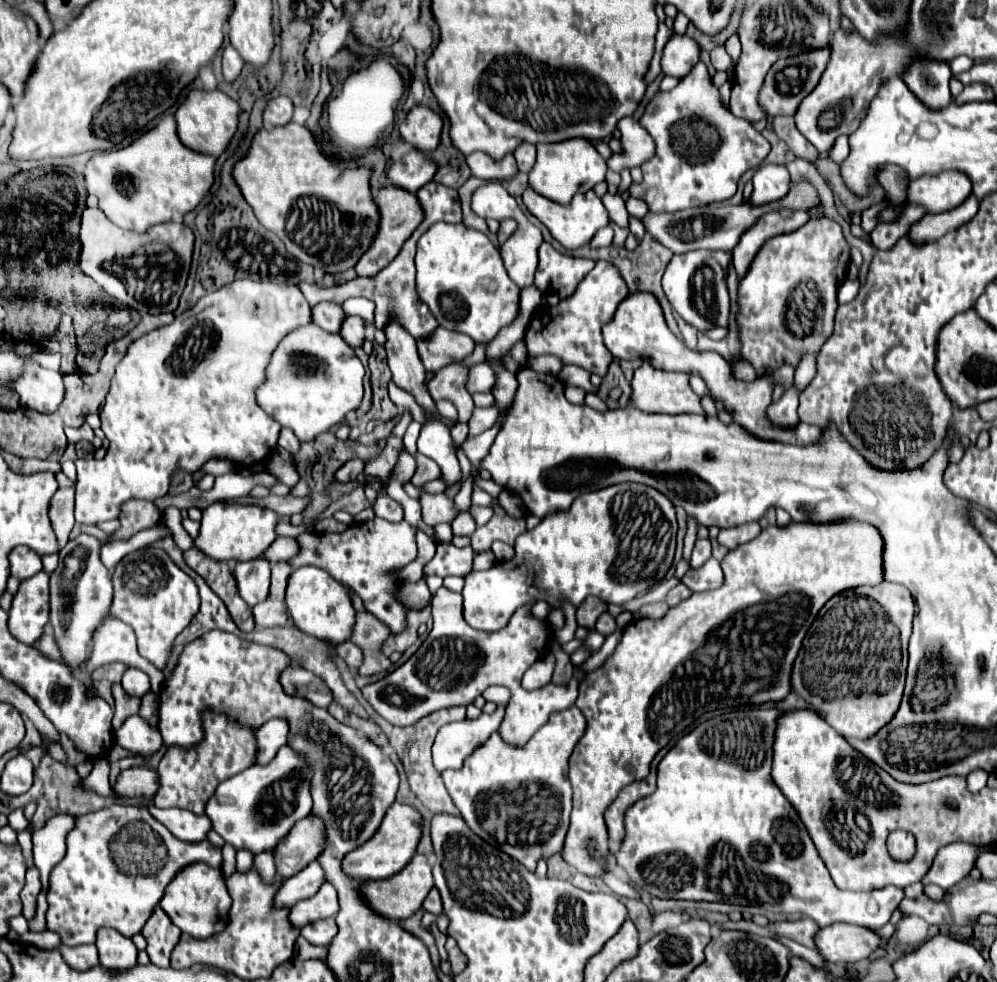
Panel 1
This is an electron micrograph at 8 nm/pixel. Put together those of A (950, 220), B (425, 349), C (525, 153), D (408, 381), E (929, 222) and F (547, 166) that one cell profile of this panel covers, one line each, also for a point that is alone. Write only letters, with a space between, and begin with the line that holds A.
A E
B
C
D
F

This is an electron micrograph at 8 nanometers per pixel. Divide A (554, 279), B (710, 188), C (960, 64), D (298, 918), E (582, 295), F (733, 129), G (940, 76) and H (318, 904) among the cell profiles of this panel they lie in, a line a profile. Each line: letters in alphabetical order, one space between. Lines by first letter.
A
B F
C
D H
E
G

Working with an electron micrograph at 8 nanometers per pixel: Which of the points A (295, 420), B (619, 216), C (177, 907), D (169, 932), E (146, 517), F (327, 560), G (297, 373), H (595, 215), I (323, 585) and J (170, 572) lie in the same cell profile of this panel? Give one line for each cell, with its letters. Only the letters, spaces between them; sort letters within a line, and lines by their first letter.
A G
B
C
D
E
F
H
I
J

